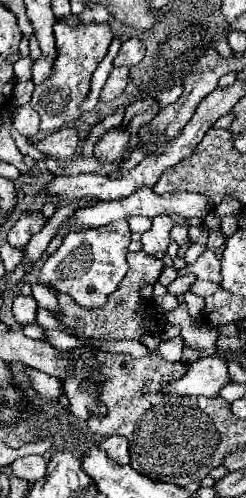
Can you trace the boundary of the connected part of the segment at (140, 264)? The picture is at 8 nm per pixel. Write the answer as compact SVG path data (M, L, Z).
M128 252L128 272L122 278L118 290L114 294L110 294L110 298L106 300L104 306L100 306L98 310L86 310L82 306L78 306L68 294L58 294L58 290L52 290L54 296L58 298L58 314L56 320L68 328L72 332L72 336L76 338L84 338L84 340L100 340L100 342L112 342L112 340L136 340L142 342L144 334L150 334L146 322L154 322L160 324L160 320L156 318L154 312L154 304L152 300L146 300L142 296L142 288L146 284L156 284L164 264L160 258L148 256L144 252Z

